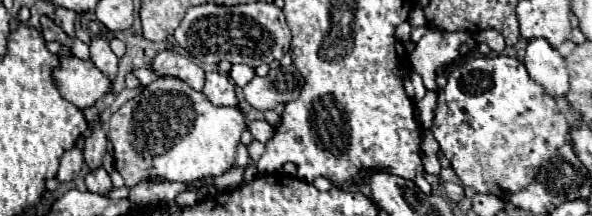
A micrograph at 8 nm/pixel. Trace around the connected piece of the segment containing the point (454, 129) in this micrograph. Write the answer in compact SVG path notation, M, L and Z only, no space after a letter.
M480 56L480 58L472 58L472 60L462 60L458 64L460 66L450 72L446 88L438 92L438 108L436 108L436 116L434 116L434 124L432 124L432 132L434 132L434 136L436 136L436 140L438 140L440 148L442 148L442 154L452 162L452 168L456 170L458 178L462 180L462 184L472 188L472 190L476 190L476 192L480 192L480 194L482 192L490 192L490 194L506 196L508 192L516 192L516 190L526 188L534 180L538 168L544 166L546 162L550 162L550 158L558 152L558 148L564 146L570 140L570 128L566 124L566 118L558 110L556 100L552 96L548 96L540 84L530 80L524 64L518 62L516 58L510 58L510 56Z

